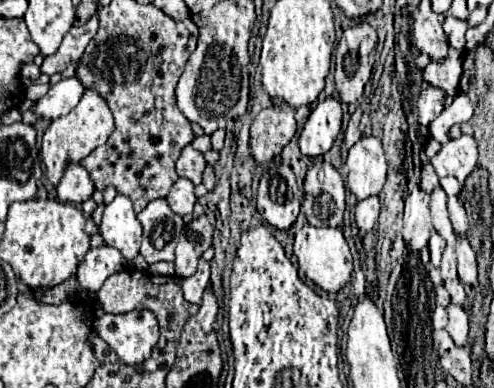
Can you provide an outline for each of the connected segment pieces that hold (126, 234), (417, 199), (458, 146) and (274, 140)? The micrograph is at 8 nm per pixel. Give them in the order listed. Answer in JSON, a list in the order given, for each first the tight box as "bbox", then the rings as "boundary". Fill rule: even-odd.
[{"bbox":[100,194,142,262],"boundary":[[[118,194],[110,204],[106,204],[100,234],[108,246],[120,250],[126,262],[132,262],[138,256],[142,228],[136,220],[132,202],[126,196]]]},{"bbox":[402,186,434,252],"boundary":[[[418,186],[406,196],[402,234],[412,252],[420,252],[428,244],[428,238],[434,230],[428,202],[430,202],[430,194]]]},{"bbox":[430,134,478,182],"boundary":[[[462,134],[460,138],[454,138],[446,146],[442,146],[442,150],[430,162],[440,178],[454,176],[464,182],[466,176],[476,168],[476,160],[478,146],[474,136]]]},{"bbox":[250,104,296,164],"boundary":[[[276,104],[262,110],[250,128],[250,154],[258,164],[270,162],[296,134],[294,108]]]}]

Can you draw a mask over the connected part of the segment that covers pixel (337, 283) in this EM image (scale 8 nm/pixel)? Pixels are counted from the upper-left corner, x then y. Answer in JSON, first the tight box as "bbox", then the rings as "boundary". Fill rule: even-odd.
{"bbox":[294,224,352,294],"boundary":[[[306,224],[296,234],[294,256],[298,258],[302,274],[310,282],[314,282],[318,288],[326,290],[328,294],[336,294],[340,288],[344,288],[350,282],[350,276],[352,276],[352,254],[350,254],[350,246],[344,240],[340,228],[314,228],[314,226]]]}

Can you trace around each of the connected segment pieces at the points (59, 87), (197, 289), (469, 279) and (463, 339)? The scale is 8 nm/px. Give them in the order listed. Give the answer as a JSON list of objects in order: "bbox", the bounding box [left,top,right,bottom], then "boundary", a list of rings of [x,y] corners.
[{"bbox":[32,78,84,120],"boundary":[[[76,78],[60,80],[54,84],[46,96],[42,96],[38,102],[34,102],[32,112],[42,120],[56,120],[64,114],[68,114],[82,98],[84,86]]]},{"bbox":[180,258,210,304],"boundary":[[[200,258],[196,274],[180,280],[180,284],[182,284],[182,290],[184,290],[184,298],[192,304],[200,304],[204,288],[210,286],[210,264],[204,258]]]},{"bbox":[456,238,478,286],"boundary":[[[464,238],[464,240],[458,240],[458,246],[456,246],[456,254],[458,254],[458,276],[464,284],[468,286],[476,286],[478,284],[478,272],[476,272],[476,254],[474,250],[470,248],[470,242]]]},{"bbox":[446,304,468,346],"boundary":[[[450,304],[448,318],[450,320],[448,320],[446,332],[452,336],[456,346],[466,346],[466,342],[468,342],[468,314],[460,306]]]}]

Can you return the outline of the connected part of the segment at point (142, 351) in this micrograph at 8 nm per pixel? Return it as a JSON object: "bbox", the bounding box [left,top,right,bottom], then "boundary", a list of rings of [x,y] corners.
{"bbox":[94,310,158,364],"boundary":[[[150,310],[104,314],[94,328],[124,364],[142,364],[158,342],[158,322]]]}

